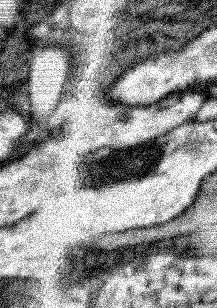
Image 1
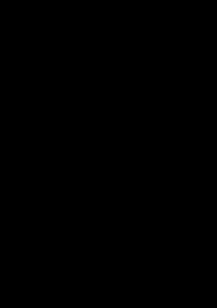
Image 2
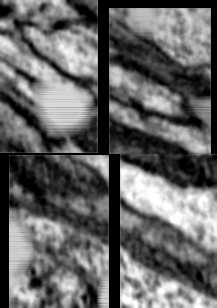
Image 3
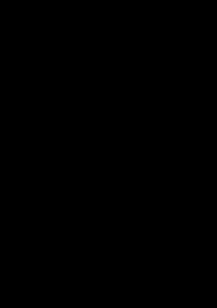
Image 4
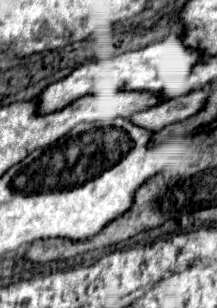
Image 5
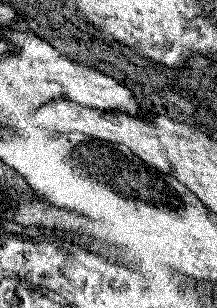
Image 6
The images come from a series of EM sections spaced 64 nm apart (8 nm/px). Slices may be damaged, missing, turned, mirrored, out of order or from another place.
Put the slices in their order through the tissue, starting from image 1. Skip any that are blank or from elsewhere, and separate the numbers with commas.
1, 6, 5, 3

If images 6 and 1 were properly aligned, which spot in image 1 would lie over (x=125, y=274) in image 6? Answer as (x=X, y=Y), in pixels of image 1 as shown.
(x=90, y=281)

